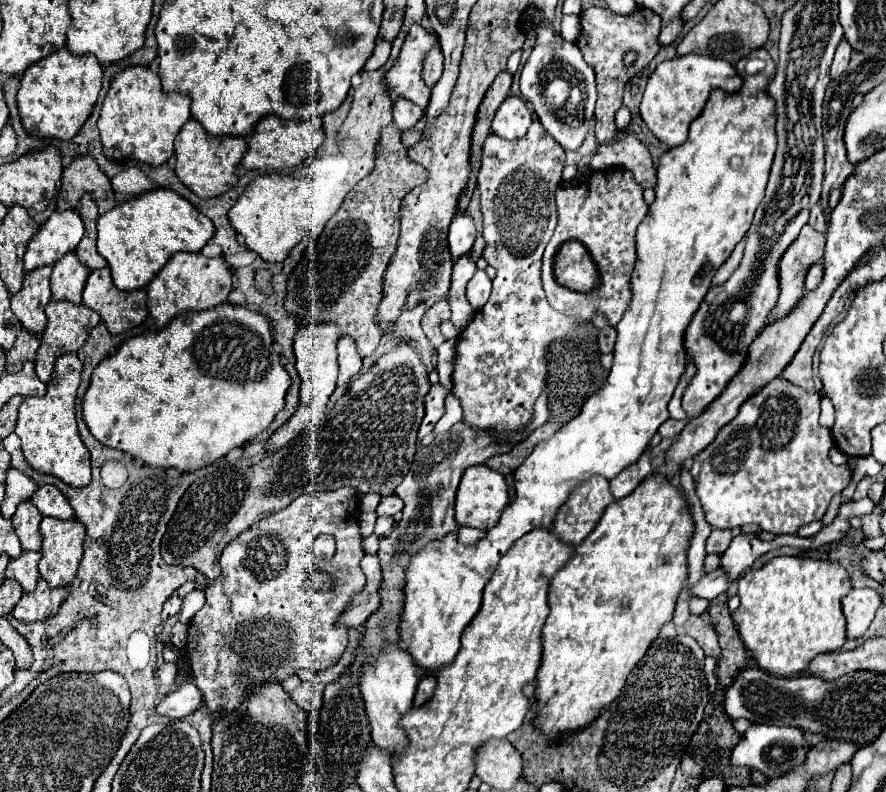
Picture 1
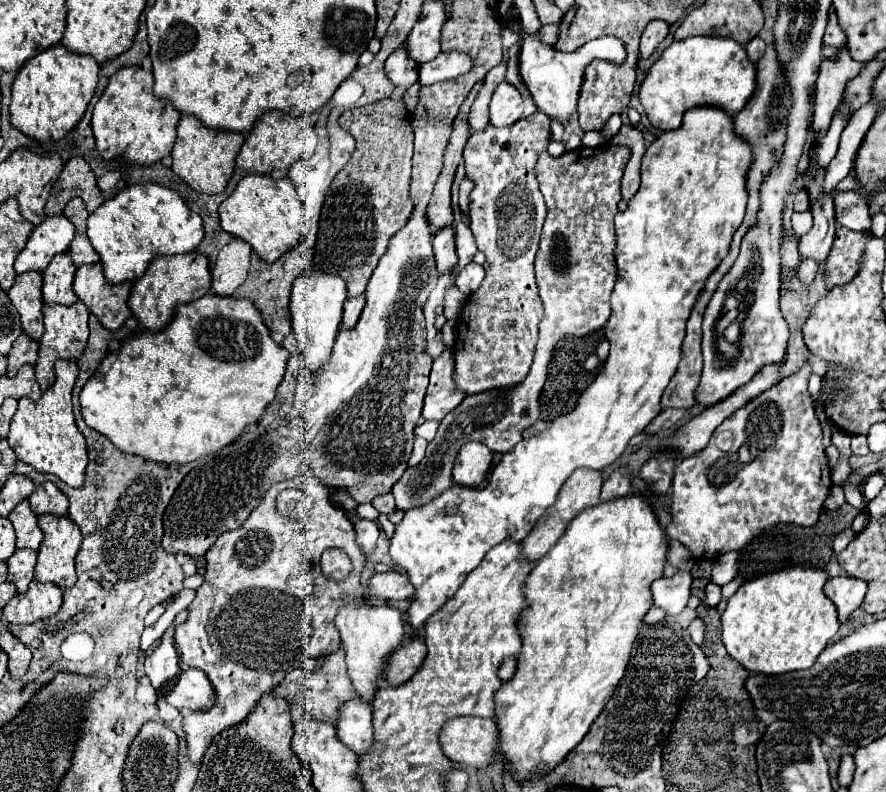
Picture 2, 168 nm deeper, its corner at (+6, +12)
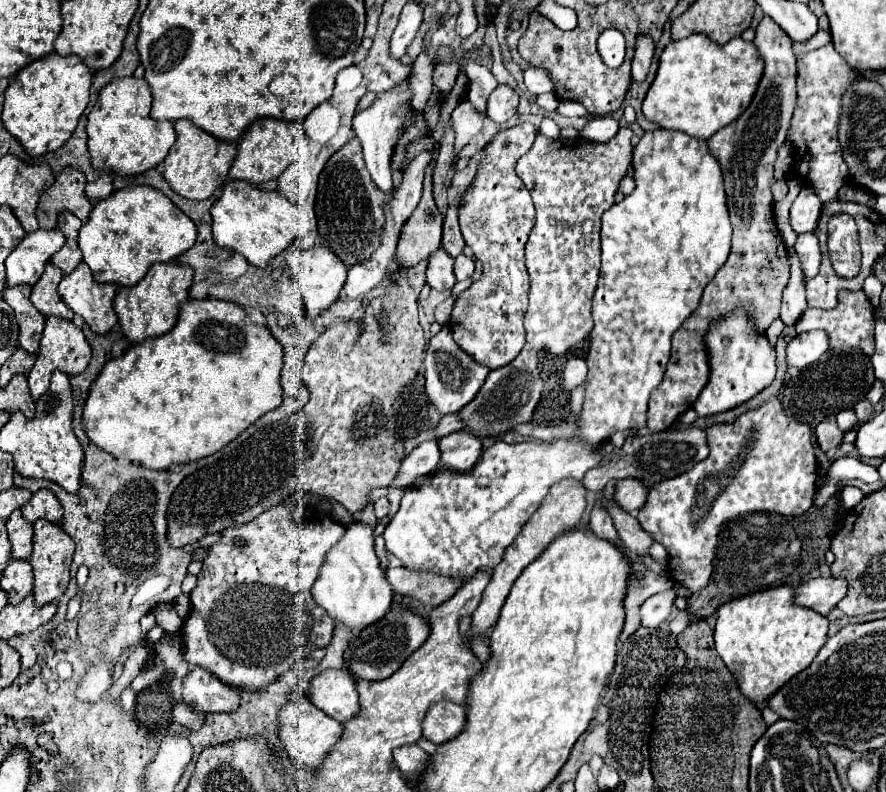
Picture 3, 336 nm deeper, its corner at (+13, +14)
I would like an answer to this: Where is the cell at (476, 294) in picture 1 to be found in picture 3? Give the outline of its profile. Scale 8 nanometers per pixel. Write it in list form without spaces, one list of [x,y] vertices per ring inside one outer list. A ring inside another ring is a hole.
[[[460,254],[460,256],[454,258],[454,276],[456,276],[458,282],[468,280],[468,278],[472,276],[472,272],[474,272],[474,262],[472,262],[472,258],[468,258],[468,256],[464,256],[464,254]]]

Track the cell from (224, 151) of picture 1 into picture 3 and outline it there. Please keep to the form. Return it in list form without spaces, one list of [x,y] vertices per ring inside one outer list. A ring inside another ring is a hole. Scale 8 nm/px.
[[[176,120],[174,130],[176,142],[164,160],[164,178],[176,194],[190,200],[206,200],[214,192],[218,192],[218,188],[222,188],[228,180],[228,170],[236,156],[238,144],[214,138],[194,126],[194,122],[190,120]]]

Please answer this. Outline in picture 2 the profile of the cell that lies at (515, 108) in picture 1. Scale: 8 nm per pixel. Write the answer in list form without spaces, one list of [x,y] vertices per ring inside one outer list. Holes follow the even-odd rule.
[[[501,82],[491,98],[491,124],[493,126],[511,126],[523,114],[523,98],[519,90],[509,84]]]

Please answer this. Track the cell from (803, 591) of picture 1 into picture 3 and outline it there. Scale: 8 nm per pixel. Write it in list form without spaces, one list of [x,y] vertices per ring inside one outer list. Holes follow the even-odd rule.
[[[774,586],[744,598],[734,598],[716,612],[716,650],[734,674],[740,690],[756,704],[762,704],[794,674],[808,668],[828,638],[826,616],[798,606],[794,596],[796,586]]]

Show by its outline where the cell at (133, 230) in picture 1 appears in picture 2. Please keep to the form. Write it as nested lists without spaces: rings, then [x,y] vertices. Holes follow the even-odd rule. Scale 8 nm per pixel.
[[[147,182],[123,188],[117,196],[105,200],[93,214],[89,214],[87,236],[99,254],[109,284],[135,282],[145,274],[153,258],[193,252],[203,240],[203,220],[189,210],[177,192]]]

